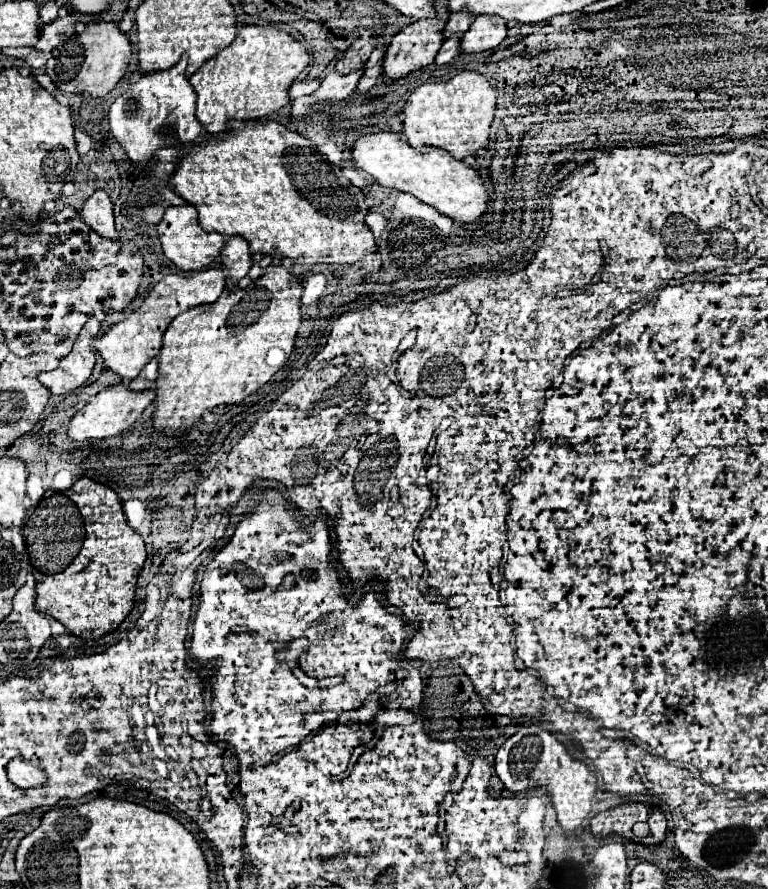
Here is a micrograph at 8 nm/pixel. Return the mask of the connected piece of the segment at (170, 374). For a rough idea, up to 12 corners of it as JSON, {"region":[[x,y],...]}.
{"region":[[269,266],[179,314],[153,426],[185,436],[289,360],[303,286]]}

